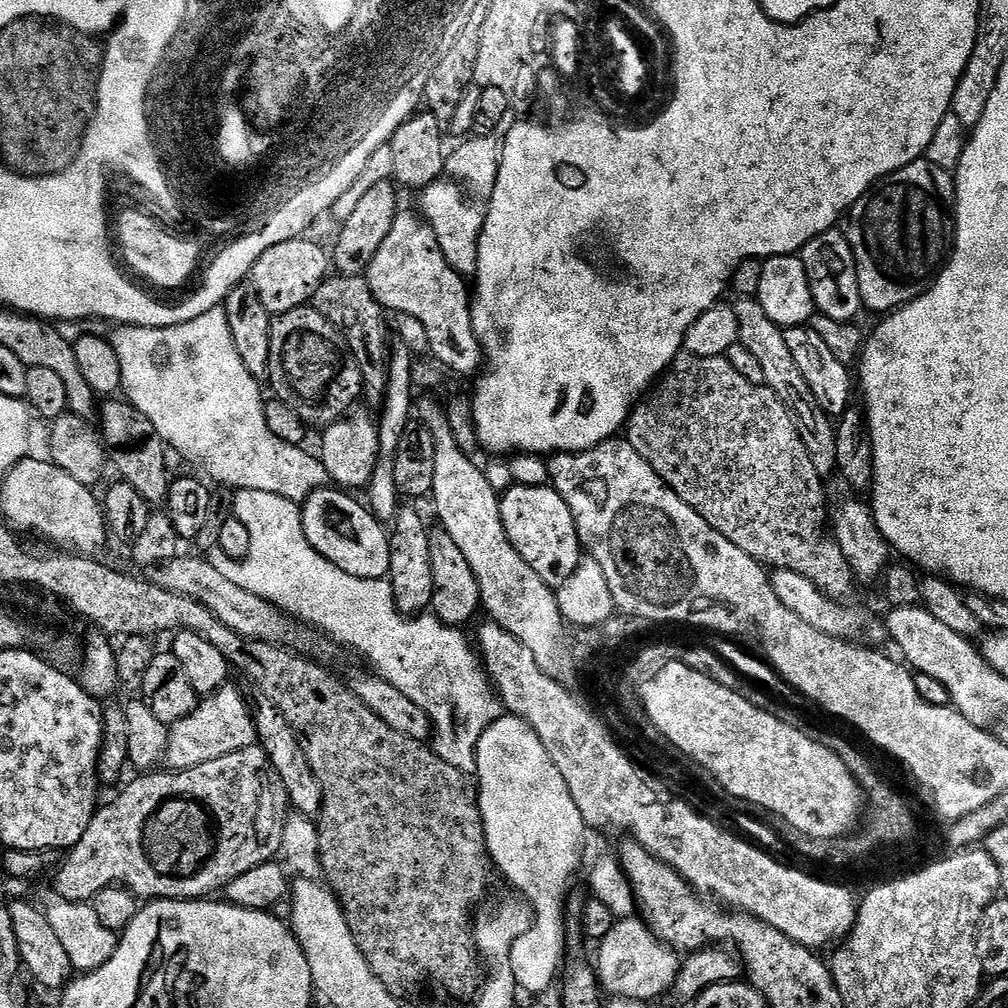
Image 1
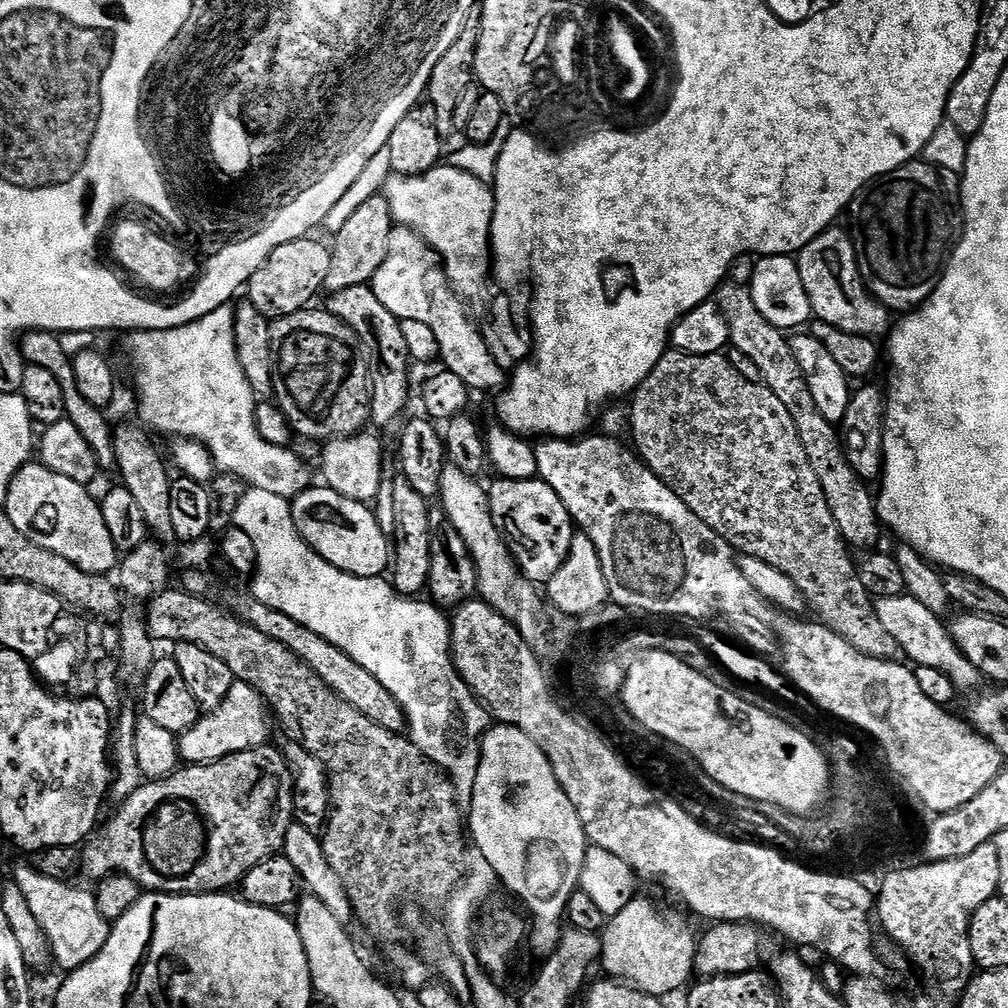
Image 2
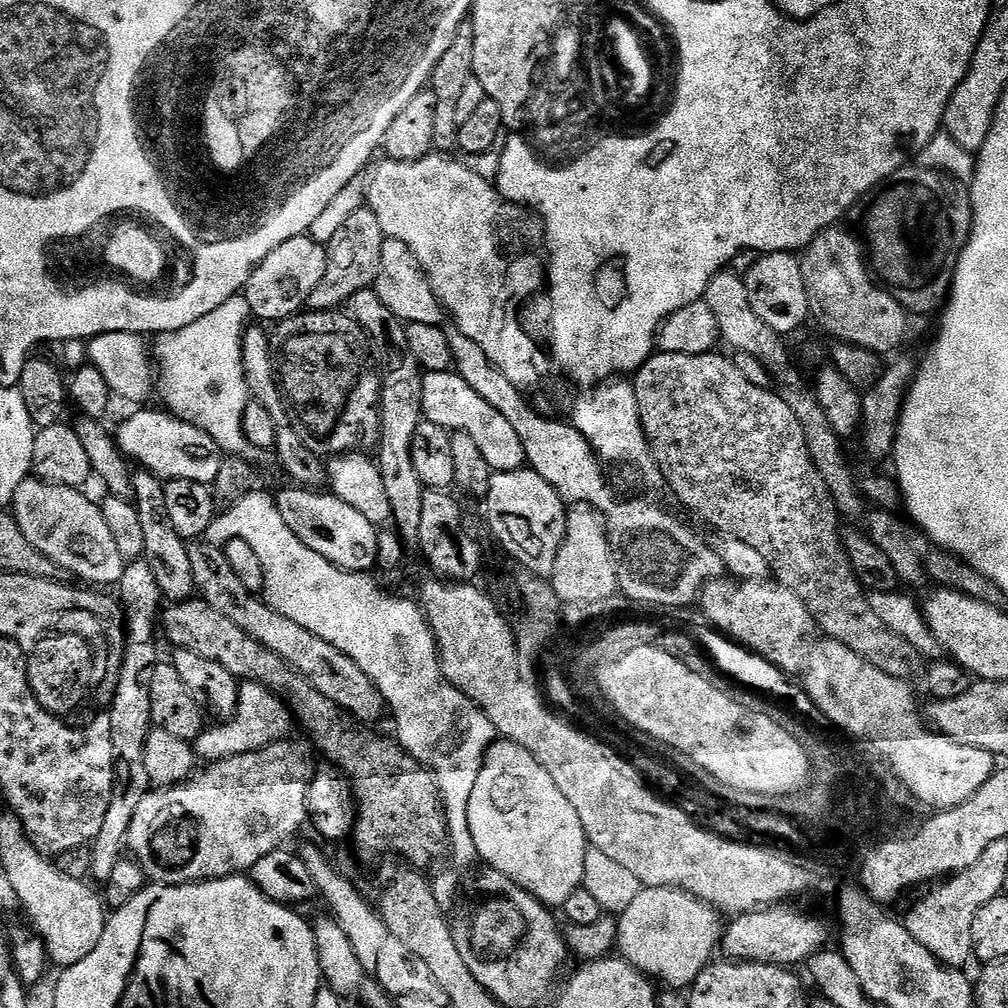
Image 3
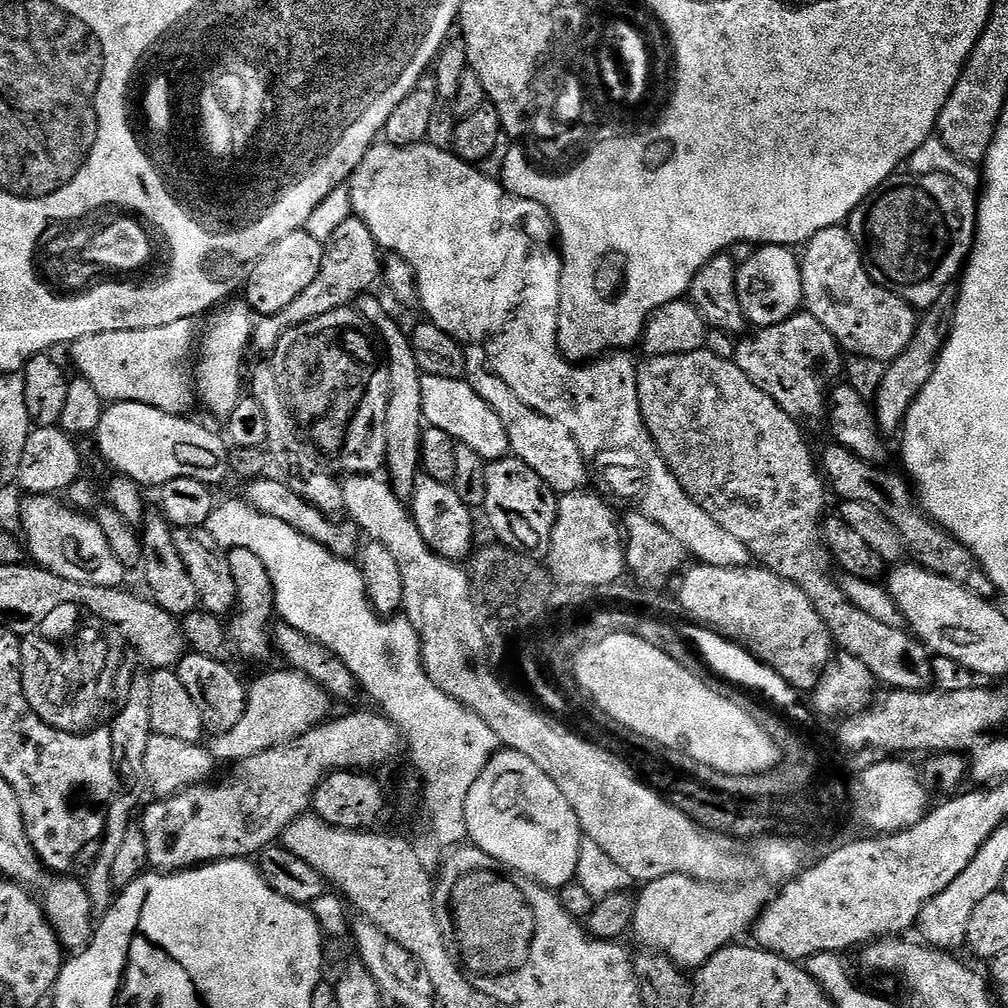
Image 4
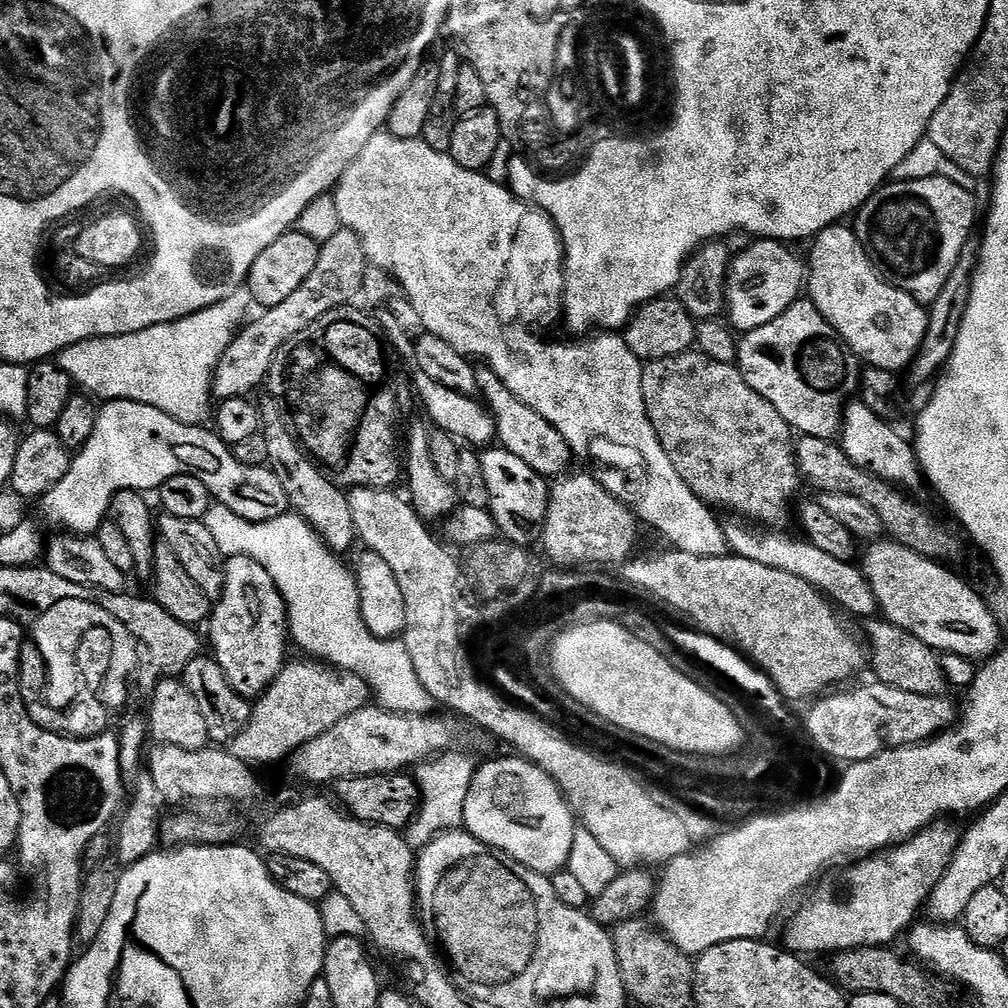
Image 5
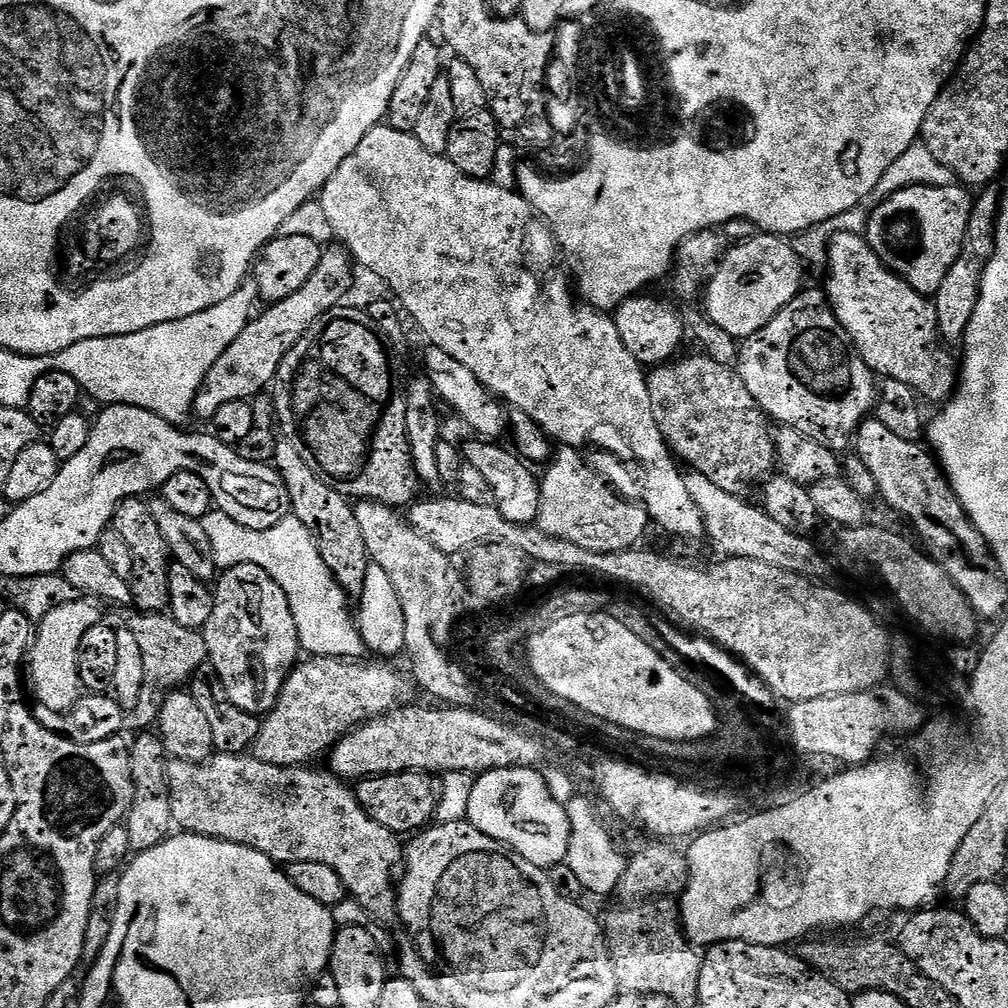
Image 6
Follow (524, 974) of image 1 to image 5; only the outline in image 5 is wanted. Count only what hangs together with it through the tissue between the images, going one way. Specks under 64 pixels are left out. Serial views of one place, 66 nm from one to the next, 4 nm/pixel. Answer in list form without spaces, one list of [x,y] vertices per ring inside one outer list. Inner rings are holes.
[[[512,756],[505,760],[492,760],[489,764],[481,763],[477,767],[470,794],[466,794],[464,828],[471,836],[504,852],[511,860],[517,860],[522,866],[551,878],[556,872],[563,872],[568,867],[578,821],[559,786],[537,764]]]

